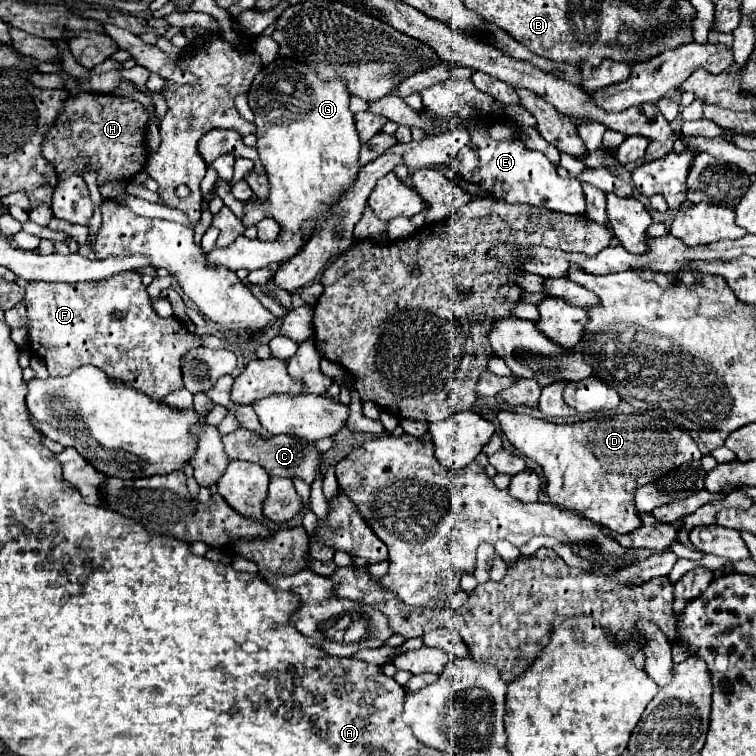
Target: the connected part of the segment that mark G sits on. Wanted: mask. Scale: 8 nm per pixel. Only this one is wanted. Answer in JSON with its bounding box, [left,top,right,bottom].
[207,59,361,271]

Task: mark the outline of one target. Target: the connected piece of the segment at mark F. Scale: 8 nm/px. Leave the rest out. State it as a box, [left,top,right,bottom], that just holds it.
[25,271,199,401]

